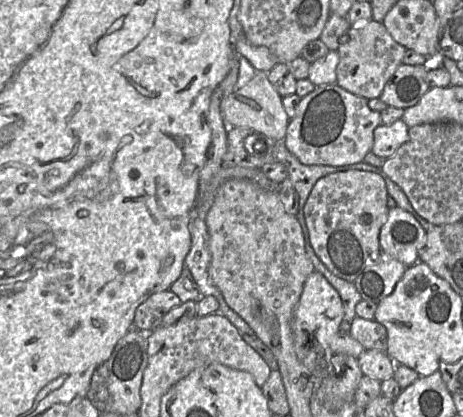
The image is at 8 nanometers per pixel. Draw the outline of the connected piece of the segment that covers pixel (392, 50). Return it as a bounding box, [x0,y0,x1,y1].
[336,20,406,100]

